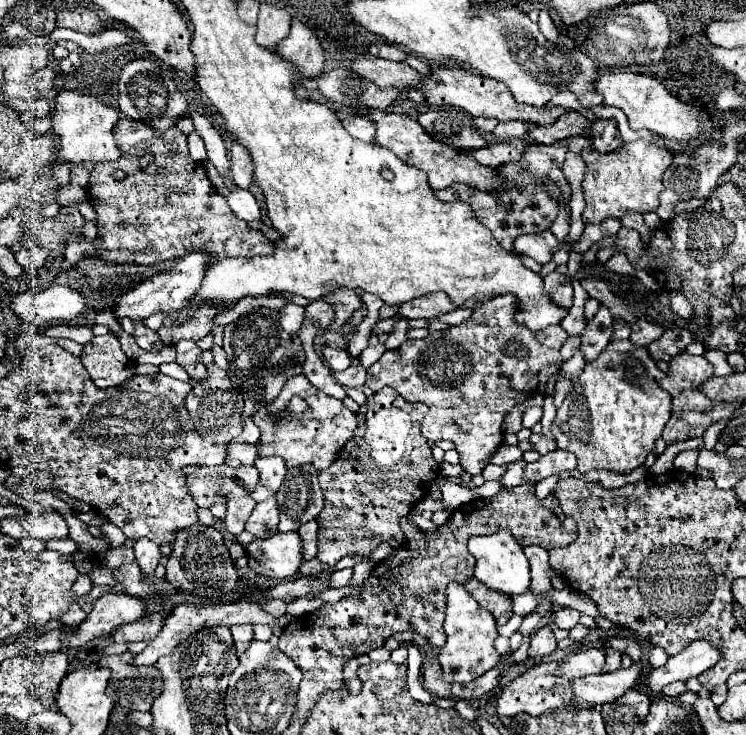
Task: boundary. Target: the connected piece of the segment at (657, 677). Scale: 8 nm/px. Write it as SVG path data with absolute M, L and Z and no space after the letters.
M694 640L682 652L668 658L668 662L660 668L654 668L646 676L646 684L658 694L666 684L676 680L688 680L692 676L700 676L708 668L712 668L722 658L722 650L706 640Z

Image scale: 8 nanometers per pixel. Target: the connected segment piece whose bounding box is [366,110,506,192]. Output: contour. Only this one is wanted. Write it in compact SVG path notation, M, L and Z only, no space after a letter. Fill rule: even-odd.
M366 110L372 120L376 122L376 144L392 150L402 162L416 166L428 174L428 186L436 192L442 188L448 188L456 182L462 182L472 188L480 188L484 192L496 192L496 188L502 188L506 182L502 180L500 172L496 168L488 168L476 162L472 154L466 154L464 150L450 148L448 144L442 144L434 140L420 124L418 120L406 116L406 114L396 114L396 112L380 112L380 110Z

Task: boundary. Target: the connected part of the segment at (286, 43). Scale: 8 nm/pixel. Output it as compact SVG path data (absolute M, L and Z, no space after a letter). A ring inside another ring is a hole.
M298 18L292 20L290 34L278 42L276 52L282 58L294 62L302 78L314 78L322 74L322 66L324 66L322 46L314 36L314 32Z

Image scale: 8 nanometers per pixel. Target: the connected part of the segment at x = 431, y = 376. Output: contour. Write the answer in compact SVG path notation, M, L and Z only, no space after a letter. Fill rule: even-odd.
M512 294L496 296L486 304L478 304L468 322L450 326L440 332L430 332L422 340L406 340L396 350L386 350L378 362L368 368L366 386L378 392L384 386L394 388L406 402L422 402L430 410L422 420L422 436L428 440L450 440L454 442L460 464L468 474L480 474L490 458L490 454L502 444L504 438L504 418L506 414L528 400L536 392L538 372L544 364L554 364L560 360L560 348L568 340L562 324L546 326L544 330L530 330L516 322L518 300Z

